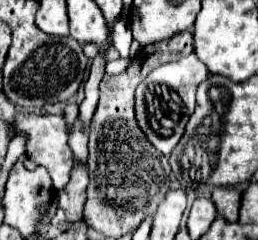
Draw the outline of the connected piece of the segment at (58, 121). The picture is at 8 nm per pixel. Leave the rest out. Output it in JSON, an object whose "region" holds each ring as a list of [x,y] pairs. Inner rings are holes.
{"region":[[[17,113],[17,131],[25,131],[29,135],[29,141],[27,141],[27,157],[31,161],[35,161],[37,165],[45,167],[49,171],[49,177],[55,185],[55,189],[63,189],[69,181],[69,173],[73,169],[73,155],[71,155],[71,149],[67,145],[67,129],[65,129],[65,119],[63,115],[49,115],[49,113],[43,113],[43,115],[35,115],[35,113]]]}

